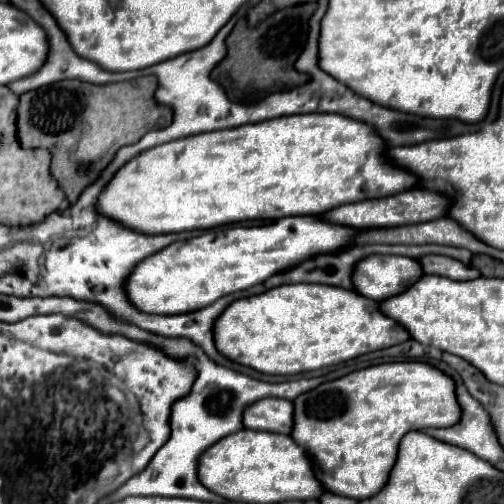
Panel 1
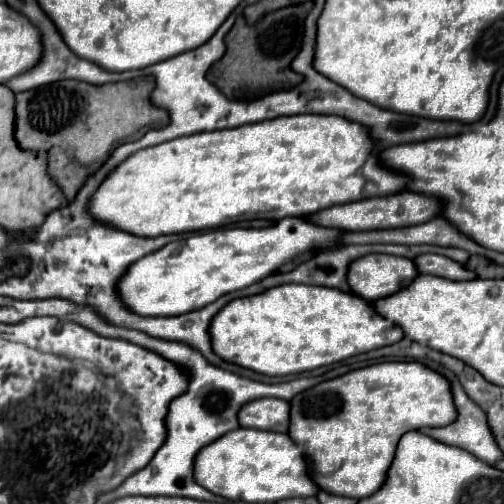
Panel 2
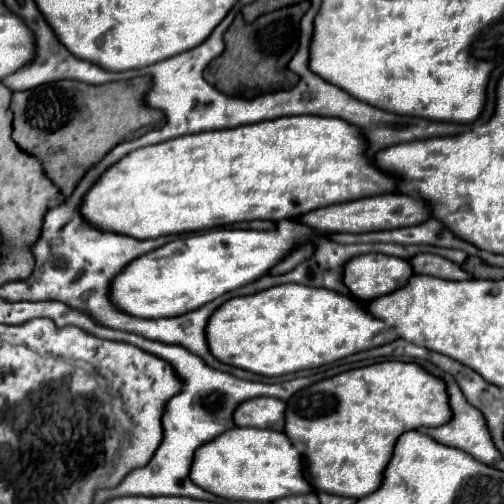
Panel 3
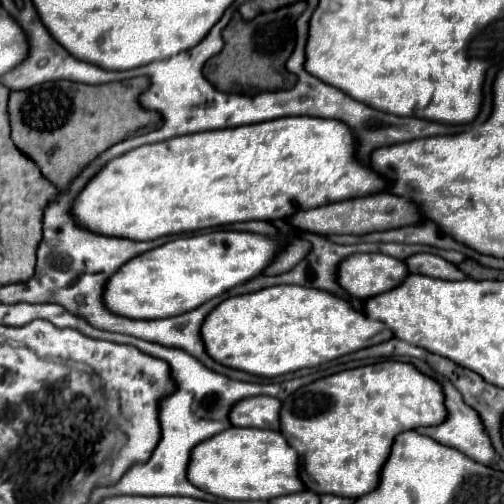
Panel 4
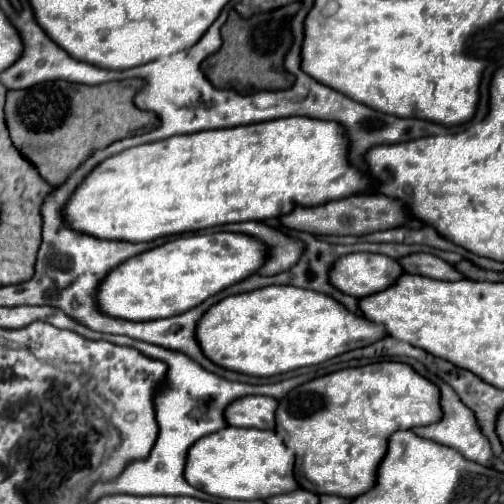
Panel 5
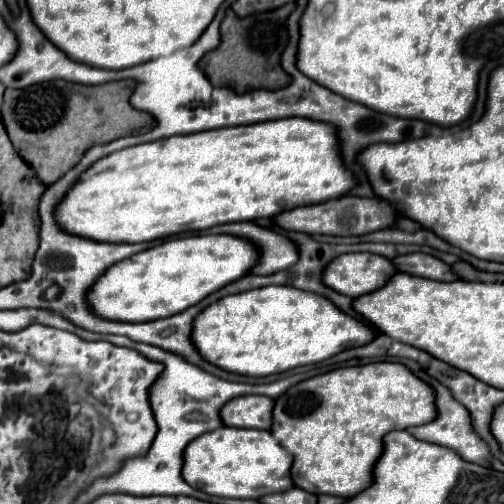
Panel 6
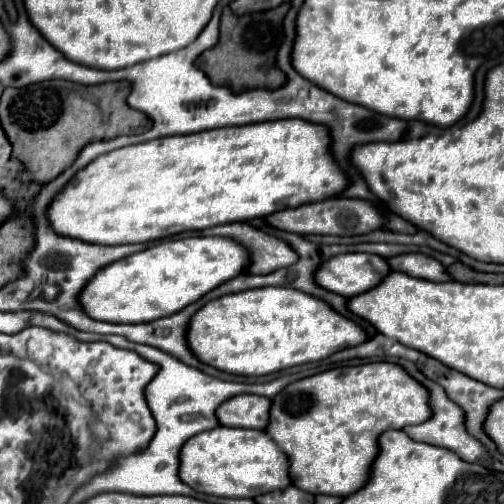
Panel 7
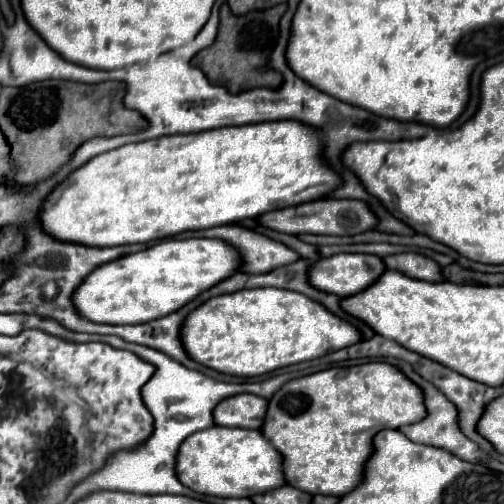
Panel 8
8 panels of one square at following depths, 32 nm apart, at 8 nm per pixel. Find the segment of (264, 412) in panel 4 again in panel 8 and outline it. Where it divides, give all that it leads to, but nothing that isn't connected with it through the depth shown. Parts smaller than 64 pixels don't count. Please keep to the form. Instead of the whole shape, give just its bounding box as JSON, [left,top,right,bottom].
[212,394,268,428]

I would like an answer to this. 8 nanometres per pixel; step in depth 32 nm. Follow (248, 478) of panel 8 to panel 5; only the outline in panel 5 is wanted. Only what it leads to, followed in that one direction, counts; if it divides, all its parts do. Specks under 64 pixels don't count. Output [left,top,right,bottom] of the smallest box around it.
[184,426,298,500]

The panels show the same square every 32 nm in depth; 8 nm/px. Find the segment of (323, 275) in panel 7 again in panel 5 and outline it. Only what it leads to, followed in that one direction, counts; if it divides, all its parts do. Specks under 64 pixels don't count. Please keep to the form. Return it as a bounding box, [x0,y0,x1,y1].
[328,252,402,298]

